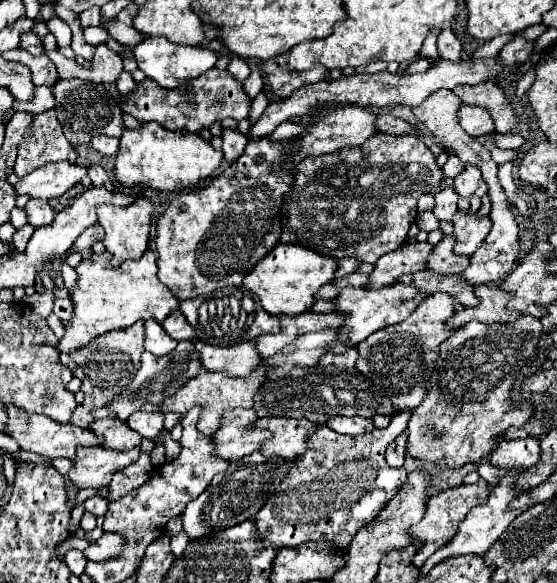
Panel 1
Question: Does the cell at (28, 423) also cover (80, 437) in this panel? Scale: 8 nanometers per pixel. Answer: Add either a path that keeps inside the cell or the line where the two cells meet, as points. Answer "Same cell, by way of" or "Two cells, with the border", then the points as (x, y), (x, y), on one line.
Same cell, by way of (53, 443)

